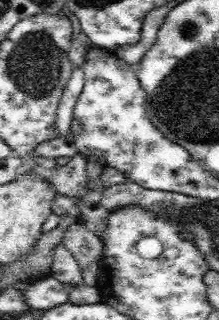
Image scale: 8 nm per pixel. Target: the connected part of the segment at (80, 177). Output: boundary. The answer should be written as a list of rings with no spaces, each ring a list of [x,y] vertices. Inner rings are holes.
[[[77,153],[65,166],[51,164],[53,176],[50,180],[57,192],[74,199],[81,198],[86,193],[86,185],[89,181],[86,173],[87,162],[88,160],[81,153]]]

